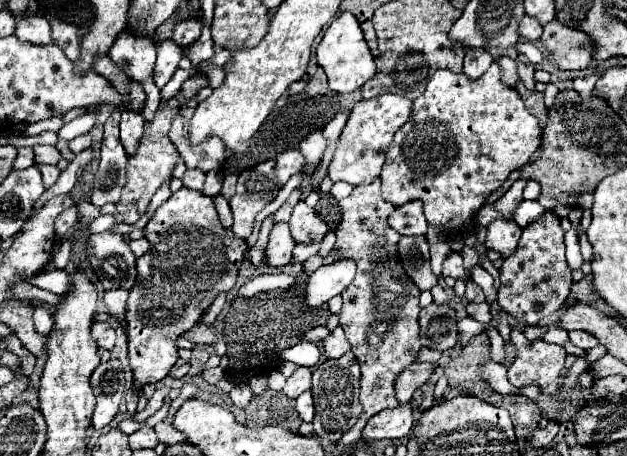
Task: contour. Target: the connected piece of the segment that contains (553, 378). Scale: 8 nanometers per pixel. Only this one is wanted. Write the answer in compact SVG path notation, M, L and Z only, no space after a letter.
M512 329L512 343L516 345L516 361L508 369L508 381L514 387L538 385L542 393L556 395L564 375L566 353L560 345L546 341L530 341L520 329Z

